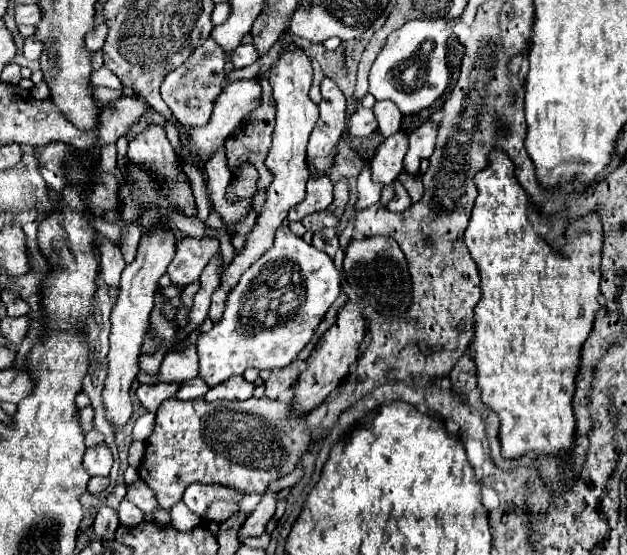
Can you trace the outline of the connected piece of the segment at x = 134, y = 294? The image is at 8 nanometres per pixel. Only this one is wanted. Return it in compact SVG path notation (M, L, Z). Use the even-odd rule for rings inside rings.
M150 230L148 234L142 234L138 254L132 264L126 266L122 272L122 286L116 300L116 306L112 310L112 332L110 332L110 354L108 354L108 376L104 386L104 404L106 404L106 418L114 424L114 428L122 428L132 414L132 402L130 402L130 384L134 382L140 366L140 350L146 336L146 330L150 326L150 310L154 306L154 294L158 290L158 280L166 272L168 264L174 258L176 248L176 236L170 230Z

